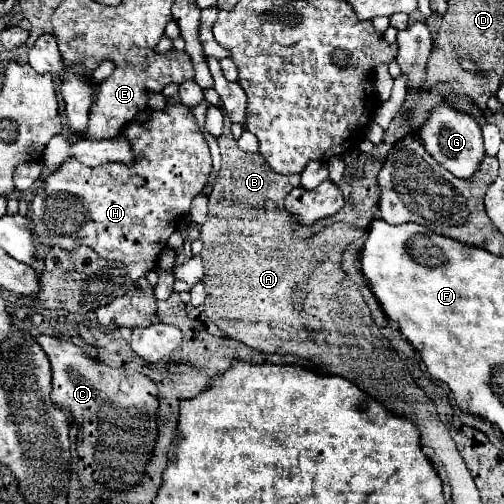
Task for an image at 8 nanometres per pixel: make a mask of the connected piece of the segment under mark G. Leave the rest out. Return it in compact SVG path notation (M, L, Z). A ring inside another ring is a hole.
M440 101L438 107L432 111L432 117L420 131L420 137L424 139L426 151L432 157L436 157L436 161L444 169L448 169L454 177L460 177L460 179L472 177L484 159L484 145L482 145L482 133L478 123L470 115L452 109L452 105L444 101Z

